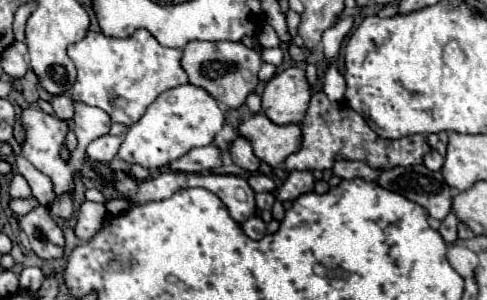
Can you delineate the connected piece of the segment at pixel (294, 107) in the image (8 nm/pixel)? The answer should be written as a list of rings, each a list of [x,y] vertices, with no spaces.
[[[287,68],[273,76],[263,94],[261,108],[275,124],[297,124],[303,120],[311,100],[311,88],[301,68]]]

